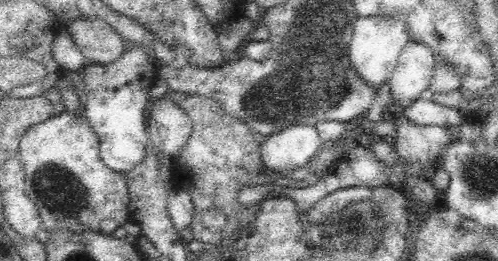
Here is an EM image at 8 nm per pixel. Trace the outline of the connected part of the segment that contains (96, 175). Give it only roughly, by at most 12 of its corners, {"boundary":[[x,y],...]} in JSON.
{"boundary":[[80,111],[28,126],[18,156],[42,229],[129,221],[124,175]]}

